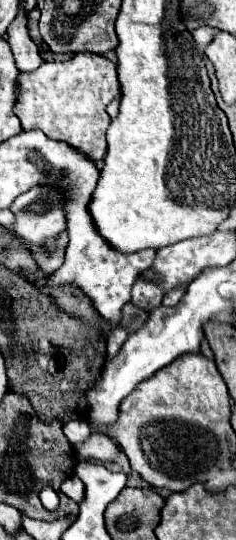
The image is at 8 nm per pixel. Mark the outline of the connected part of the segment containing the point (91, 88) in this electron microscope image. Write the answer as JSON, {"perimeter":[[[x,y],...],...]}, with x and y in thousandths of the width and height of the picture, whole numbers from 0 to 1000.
{"perimeter":[[[335,96],[284,115],[182,115],[148,133],[89,137],[89,185],[72,185],[72,215],[89,219],[97,241],[174,241],[225,259],[275,259],[301,270],[369,281],[403,300],[436,296],[453,285],[453,259],[445,244],[462,237],[462,211],[453,193],[513,178],[513,156],[496,144],[496,119],[453,111],[428,100],[394,96]]]}

